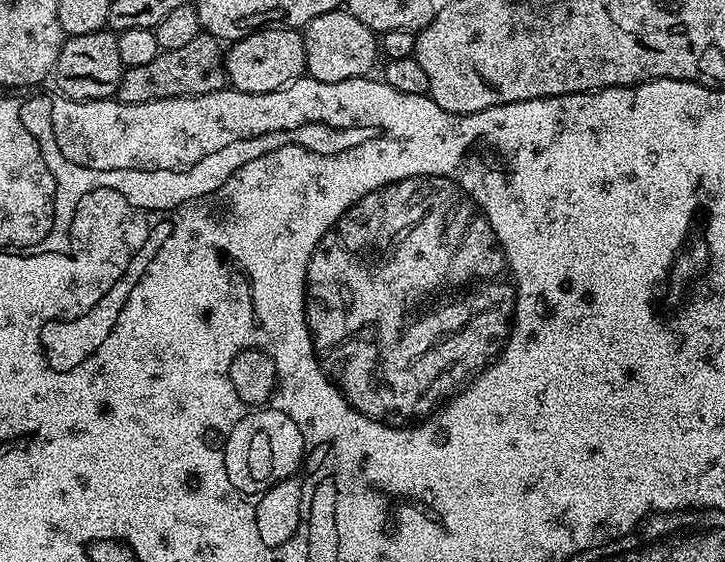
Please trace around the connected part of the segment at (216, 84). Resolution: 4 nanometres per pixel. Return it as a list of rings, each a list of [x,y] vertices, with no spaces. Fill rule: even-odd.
[[[201,34],[187,46],[182,46],[182,50],[161,50],[152,61],[145,62],[142,66],[125,68],[115,99],[121,100],[123,104],[141,104],[166,98],[201,96],[221,91],[225,84],[221,41],[214,36]]]

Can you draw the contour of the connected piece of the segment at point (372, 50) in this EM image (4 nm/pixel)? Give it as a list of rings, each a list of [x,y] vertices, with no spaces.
[[[337,10],[318,14],[302,29],[307,75],[318,82],[346,82],[359,76],[367,77],[376,64],[378,57],[378,36],[365,24],[358,22],[354,14],[346,10]]]

